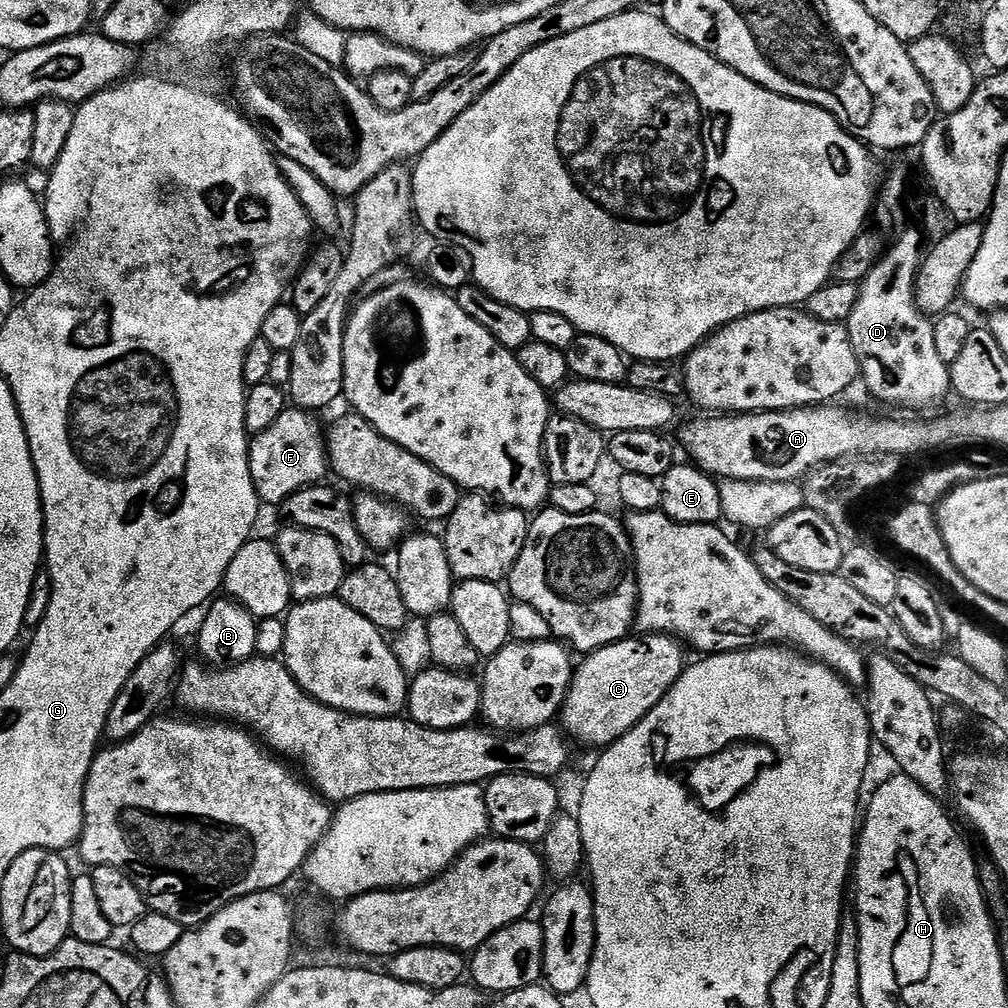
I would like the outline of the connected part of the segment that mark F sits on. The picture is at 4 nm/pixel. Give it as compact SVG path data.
M295 406L285 407L282 414L262 434L251 437L248 446L248 465L256 492L265 505L283 505L298 490L310 488L321 483L324 475L329 475L326 432L311 412Z

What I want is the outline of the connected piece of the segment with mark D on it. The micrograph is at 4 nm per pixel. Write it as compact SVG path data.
M881 259L860 284L858 306L854 306L854 314L850 314L846 327L860 363L862 384L868 387L874 399L884 404L901 404L904 408L928 408L944 395L949 395L952 386L950 368L938 358L938 346L934 346L934 323L921 312L916 296L908 296L908 272L896 268L892 260Z

